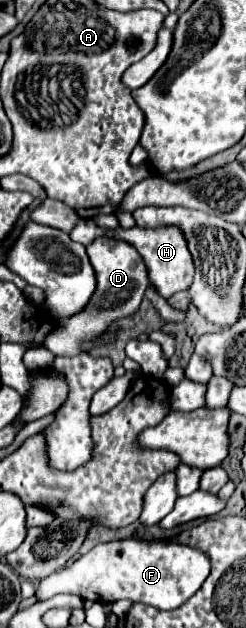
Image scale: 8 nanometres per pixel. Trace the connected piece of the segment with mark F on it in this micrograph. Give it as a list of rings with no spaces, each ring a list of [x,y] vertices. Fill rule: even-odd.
[[[119,539],[119,541],[109,541],[93,547],[87,555],[79,557],[77,561],[69,563],[65,569],[45,577],[39,587],[37,587],[37,597],[39,599],[49,599],[57,593],[73,593],[79,595],[81,599],[87,601],[97,601],[97,603],[115,603],[119,599],[131,599],[137,603],[147,603],[157,609],[175,609],[181,607],[209,577],[211,573],[211,559],[203,555],[203,551],[197,551],[189,545],[179,545],[179,543],[167,543],[163,539]]]

